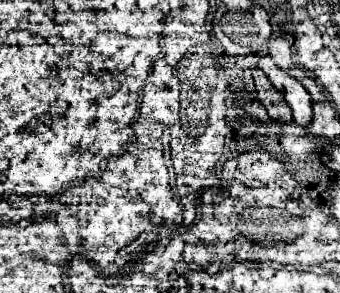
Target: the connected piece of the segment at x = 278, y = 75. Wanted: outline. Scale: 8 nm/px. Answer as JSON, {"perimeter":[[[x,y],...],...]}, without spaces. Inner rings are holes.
{"perimeter":[[[269,55],[263,57],[259,61],[259,69],[269,77],[269,81],[275,85],[277,91],[283,93],[287,105],[293,111],[293,121],[301,127],[309,127],[313,121],[313,111],[311,111],[311,99],[309,93],[301,87],[301,83],[297,83],[297,79],[293,79],[291,75],[287,75],[283,69],[279,69]]]}

